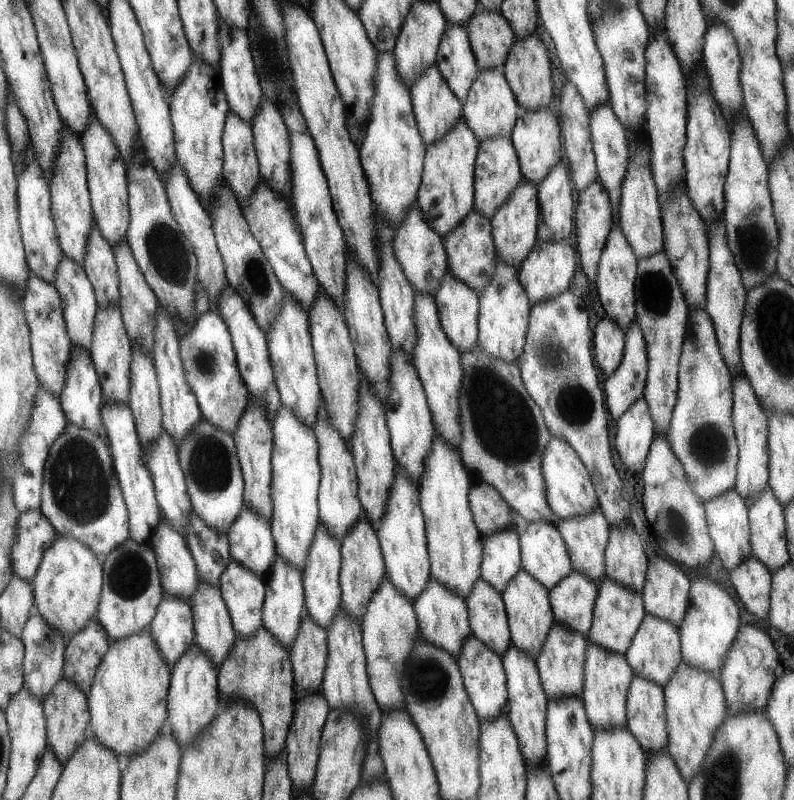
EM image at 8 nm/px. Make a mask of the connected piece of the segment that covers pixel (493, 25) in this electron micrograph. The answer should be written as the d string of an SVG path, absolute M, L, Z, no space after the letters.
M478 6L464 29L479 71L501 68L505 64L516 38L501 13Z

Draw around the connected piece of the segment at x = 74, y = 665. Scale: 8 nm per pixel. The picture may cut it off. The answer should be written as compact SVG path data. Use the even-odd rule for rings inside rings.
M95 616L66 641L62 678L73 682L87 695L97 664L107 652L107 648L109 648L107 634Z

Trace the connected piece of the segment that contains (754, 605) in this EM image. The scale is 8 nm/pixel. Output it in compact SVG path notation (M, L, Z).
M753 557L741 560L730 572L730 581L746 612L767 620L770 572Z

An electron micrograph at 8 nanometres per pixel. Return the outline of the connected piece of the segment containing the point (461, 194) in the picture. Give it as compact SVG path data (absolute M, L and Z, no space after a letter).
M461 118L439 138L425 146L421 182L414 206L419 207L423 220L441 238L449 234L473 207L473 175L478 140Z

